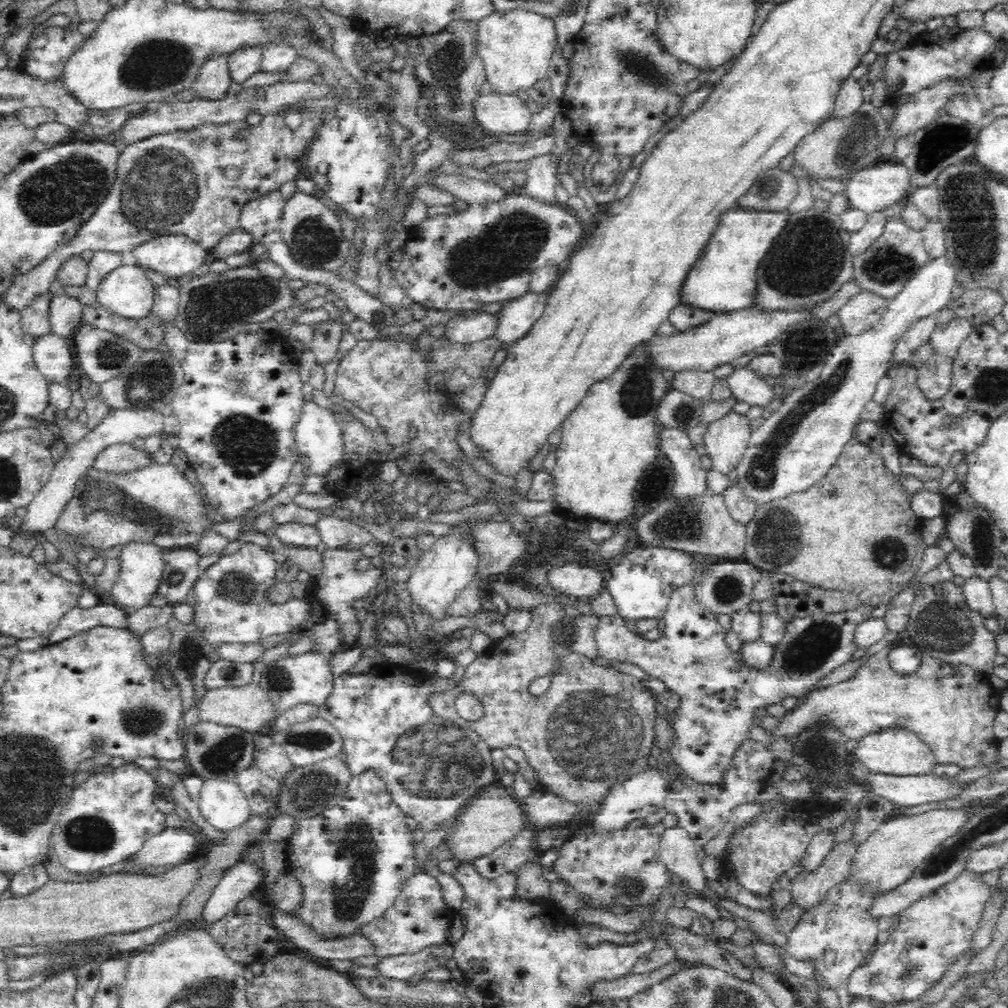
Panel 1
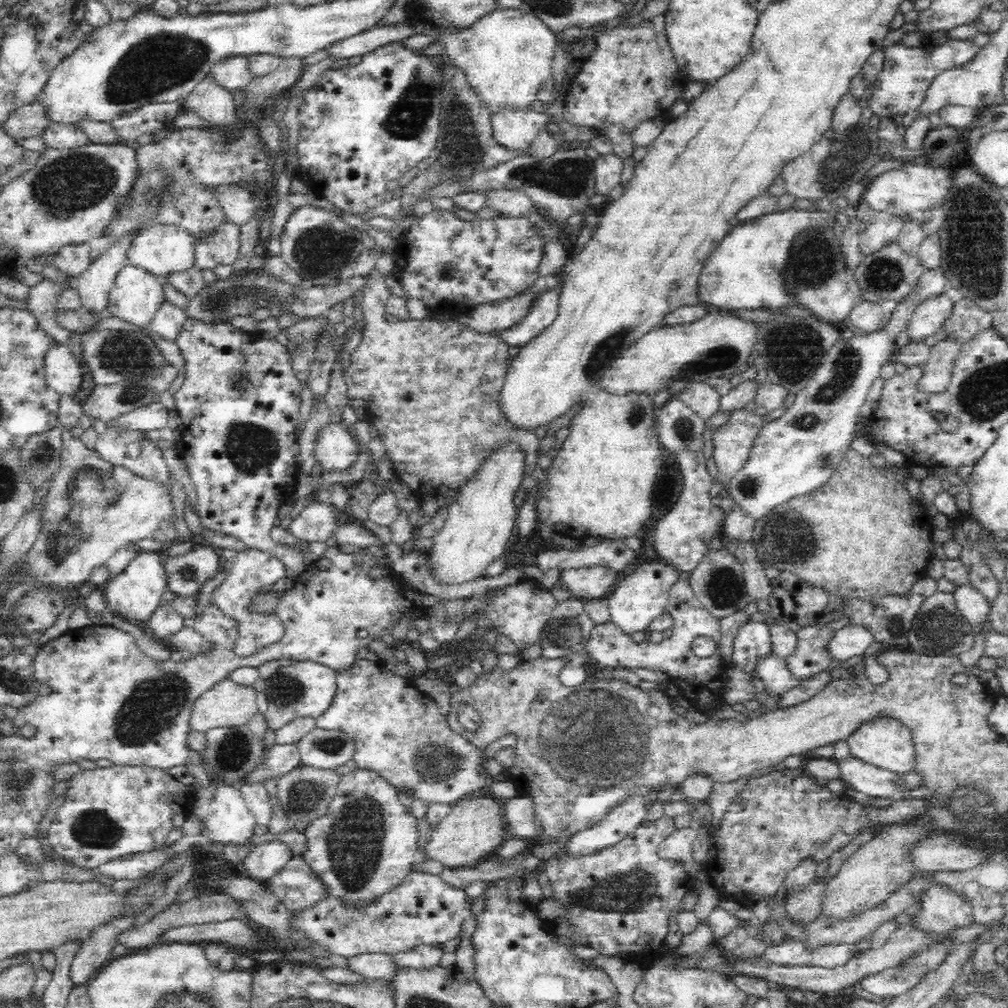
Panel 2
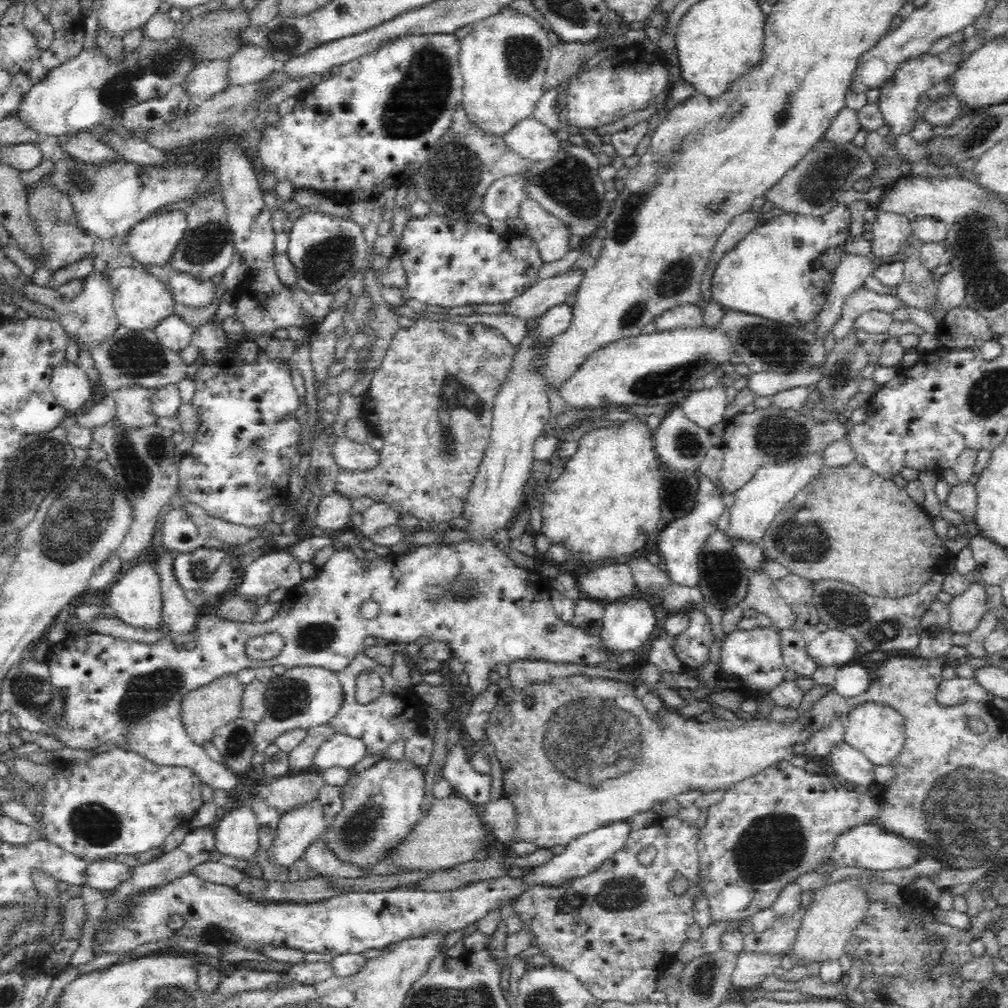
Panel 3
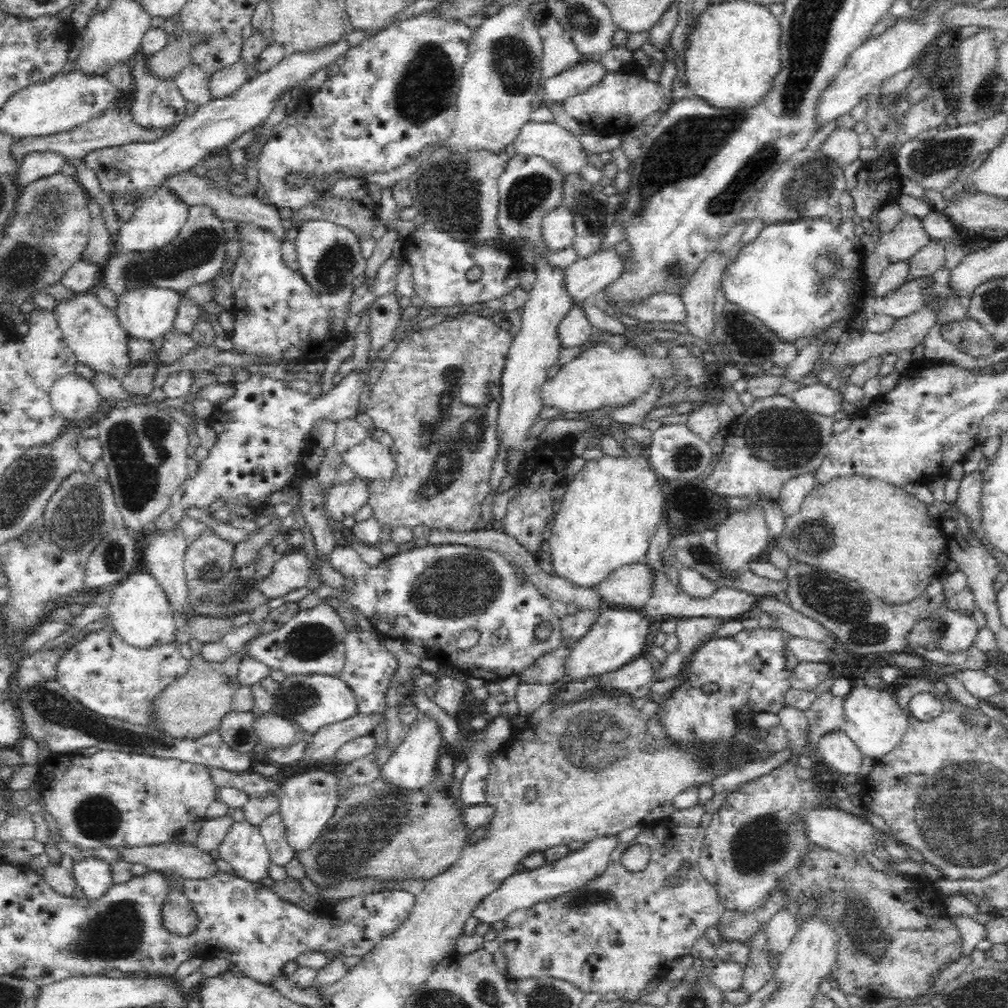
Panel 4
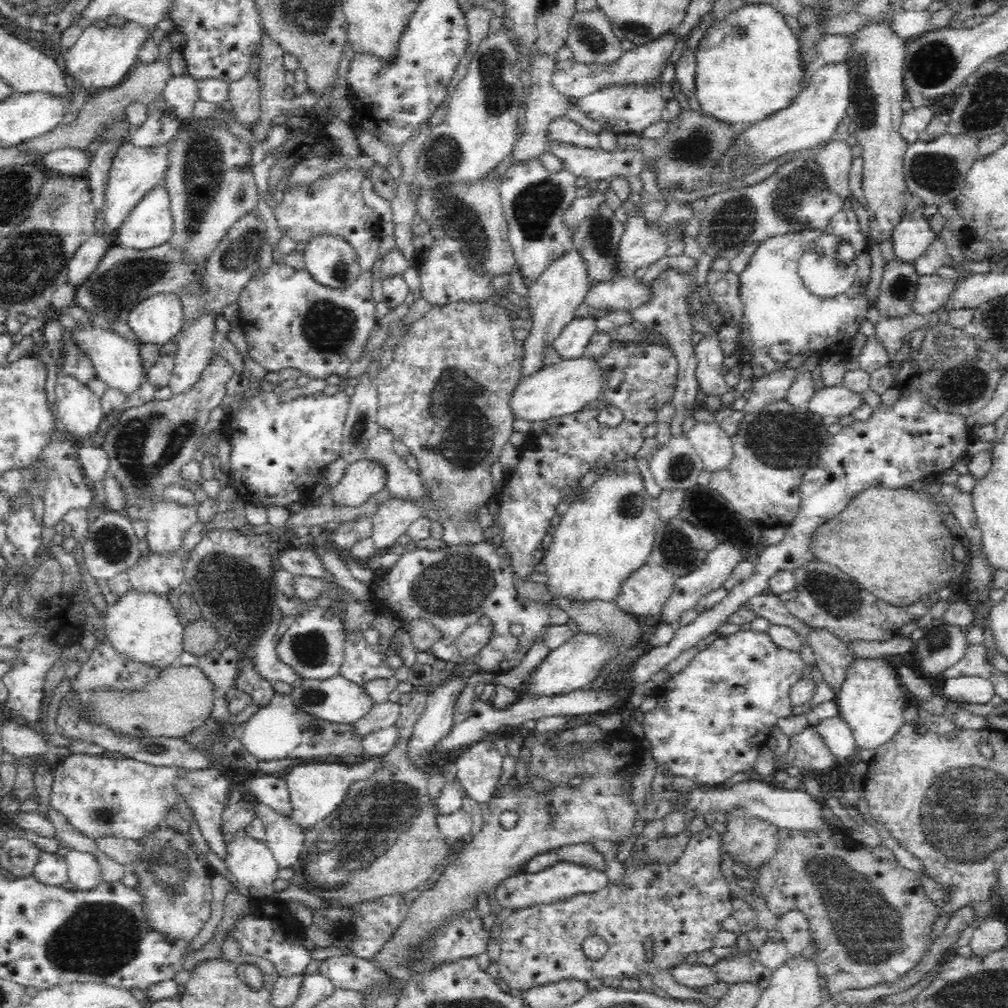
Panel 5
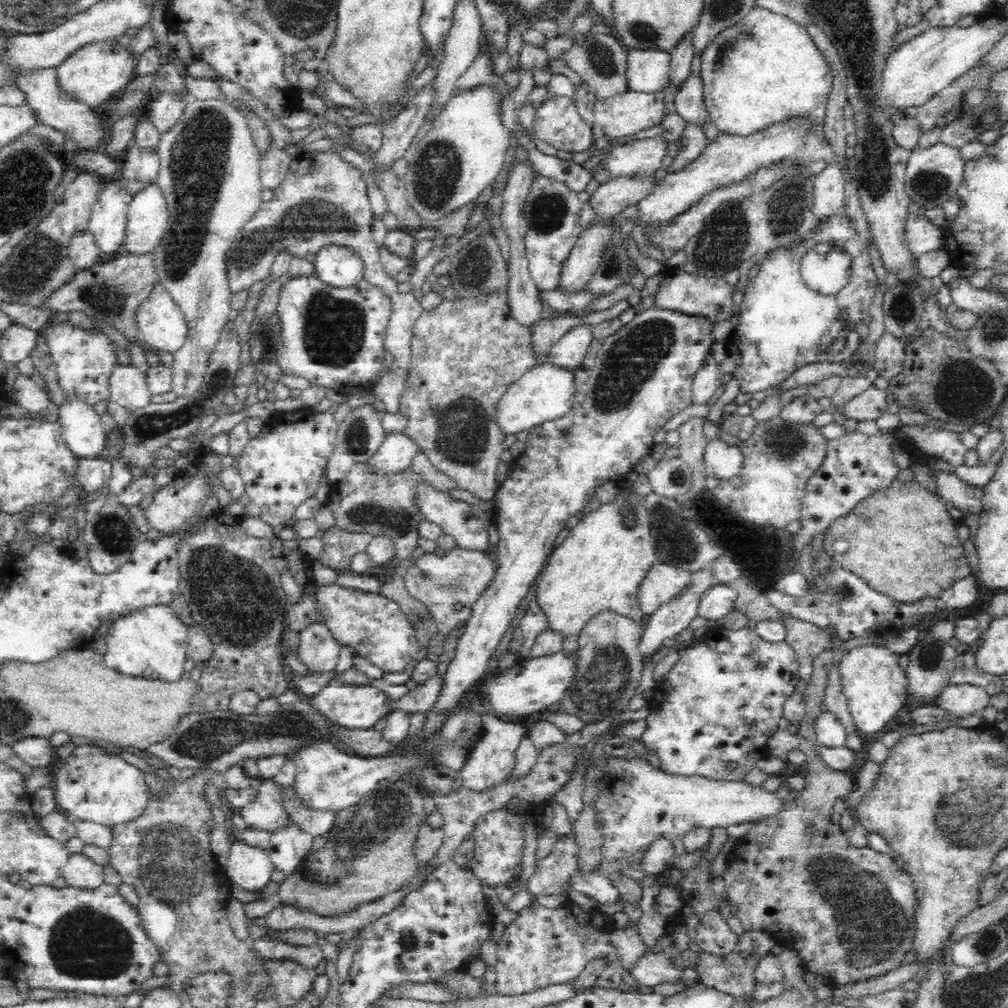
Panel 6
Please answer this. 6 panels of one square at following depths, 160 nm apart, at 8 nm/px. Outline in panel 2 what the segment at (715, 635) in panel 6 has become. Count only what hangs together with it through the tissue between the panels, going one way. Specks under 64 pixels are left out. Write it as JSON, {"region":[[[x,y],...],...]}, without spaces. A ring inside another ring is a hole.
{"region":[[[751,616],[746,618],[738,626],[733,640],[733,658],[751,670],[754,658],[768,650],[771,650],[768,625],[763,621],[754,620]]]}

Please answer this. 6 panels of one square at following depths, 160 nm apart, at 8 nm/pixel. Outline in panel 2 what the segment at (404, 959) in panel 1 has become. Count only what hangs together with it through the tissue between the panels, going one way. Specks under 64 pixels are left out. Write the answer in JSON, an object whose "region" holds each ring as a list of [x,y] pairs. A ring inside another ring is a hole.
{"region":[[[366,953],[348,958],[349,967],[353,971],[372,978],[390,979],[402,969],[396,958],[388,953]]]}

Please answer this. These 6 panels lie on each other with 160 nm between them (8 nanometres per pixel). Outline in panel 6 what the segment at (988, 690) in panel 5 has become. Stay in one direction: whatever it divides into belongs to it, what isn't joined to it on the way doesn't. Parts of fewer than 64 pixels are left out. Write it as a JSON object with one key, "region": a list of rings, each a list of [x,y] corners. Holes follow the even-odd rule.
{"region":[[[946,684],[937,695],[935,704],[946,708],[950,718],[961,718],[982,711],[990,700],[990,694],[981,684]]]}

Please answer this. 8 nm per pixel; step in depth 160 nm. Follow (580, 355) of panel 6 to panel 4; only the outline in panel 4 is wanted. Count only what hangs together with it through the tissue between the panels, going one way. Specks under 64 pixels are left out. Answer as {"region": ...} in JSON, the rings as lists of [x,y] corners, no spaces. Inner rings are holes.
{"region":[[[574,304],[561,318],[556,326],[556,337],[563,347],[583,344],[593,332],[581,306]]]}

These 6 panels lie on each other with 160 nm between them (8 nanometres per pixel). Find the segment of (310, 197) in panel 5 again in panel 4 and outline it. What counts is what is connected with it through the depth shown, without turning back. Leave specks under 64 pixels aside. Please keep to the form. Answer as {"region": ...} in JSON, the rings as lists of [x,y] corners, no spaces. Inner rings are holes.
{"region":[[[320,198],[316,202],[305,206],[298,212],[294,212],[292,218],[301,219],[301,222],[310,218],[326,218],[346,226],[351,226],[354,232],[357,232],[361,239],[362,250],[367,257],[373,250],[376,240],[370,235],[374,228],[371,220],[374,217],[362,203],[354,201],[342,201],[339,199],[330,199],[328,202],[316,207],[314,204],[319,203]]]}

